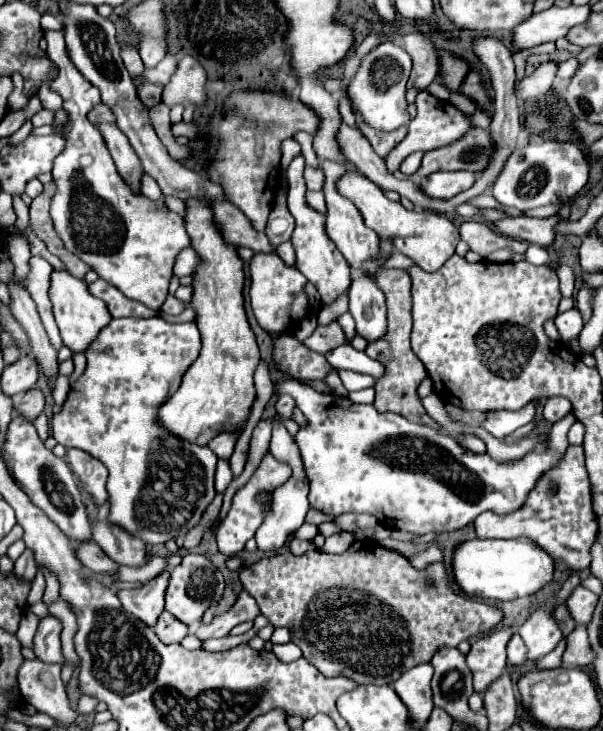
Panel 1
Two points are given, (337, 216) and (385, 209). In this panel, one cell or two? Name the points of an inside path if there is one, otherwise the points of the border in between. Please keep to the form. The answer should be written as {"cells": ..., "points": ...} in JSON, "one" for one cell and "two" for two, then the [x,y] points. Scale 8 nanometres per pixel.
{"cells":"two","points":[[337,189],[342,196],[350,198],[356,204],[356,208],[360,210],[364,217],[366,226],[372,228],[381,238]]}

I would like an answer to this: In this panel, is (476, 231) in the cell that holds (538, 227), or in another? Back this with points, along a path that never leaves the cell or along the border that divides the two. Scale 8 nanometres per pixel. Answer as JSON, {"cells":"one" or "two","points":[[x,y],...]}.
{"cells":"two","points":[[492,224],[492,226],[495,227],[497,231],[499,231],[499,233],[505,234],[506,236],[509,236],[513,239]]}

